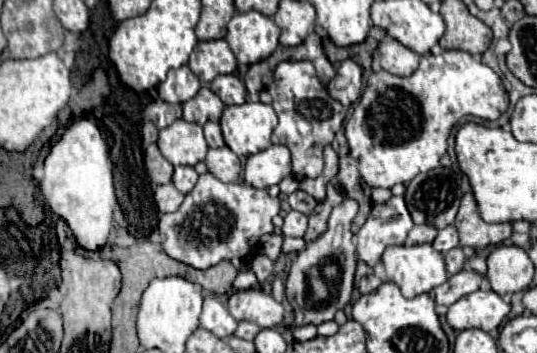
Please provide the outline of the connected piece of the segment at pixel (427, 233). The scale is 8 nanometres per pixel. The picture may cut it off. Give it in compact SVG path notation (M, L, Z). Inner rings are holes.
M415 225L405 241L405 245L421 245L421 243L433 243L437 235L437 229L433 225Z

